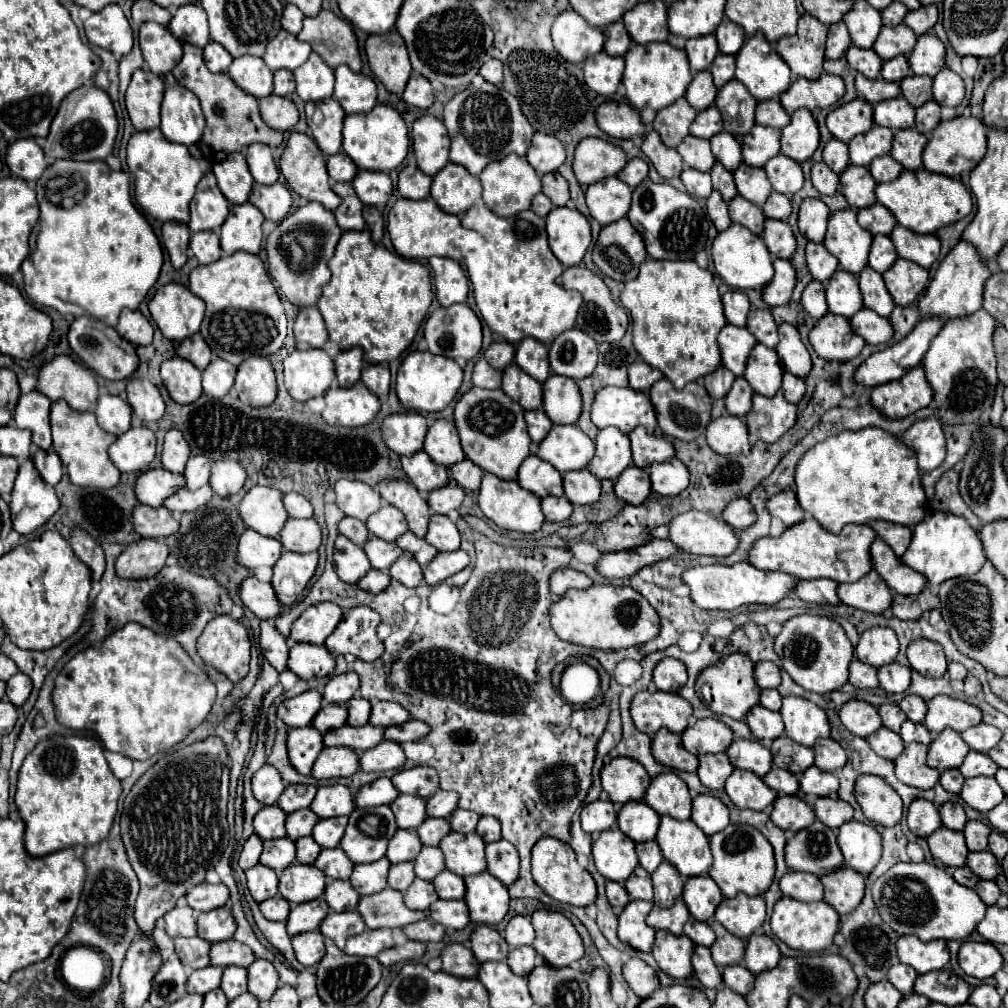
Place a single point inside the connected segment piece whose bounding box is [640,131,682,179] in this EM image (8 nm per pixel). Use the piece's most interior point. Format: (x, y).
(668, 163)

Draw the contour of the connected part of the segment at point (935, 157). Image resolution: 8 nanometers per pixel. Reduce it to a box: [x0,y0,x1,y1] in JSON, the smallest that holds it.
[922,115,986,177]

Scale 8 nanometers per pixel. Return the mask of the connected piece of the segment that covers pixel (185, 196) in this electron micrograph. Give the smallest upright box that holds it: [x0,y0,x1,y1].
[128,129,212,223]

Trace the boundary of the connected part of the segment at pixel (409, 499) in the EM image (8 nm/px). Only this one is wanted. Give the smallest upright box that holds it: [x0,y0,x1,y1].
[378,479,430,537]

